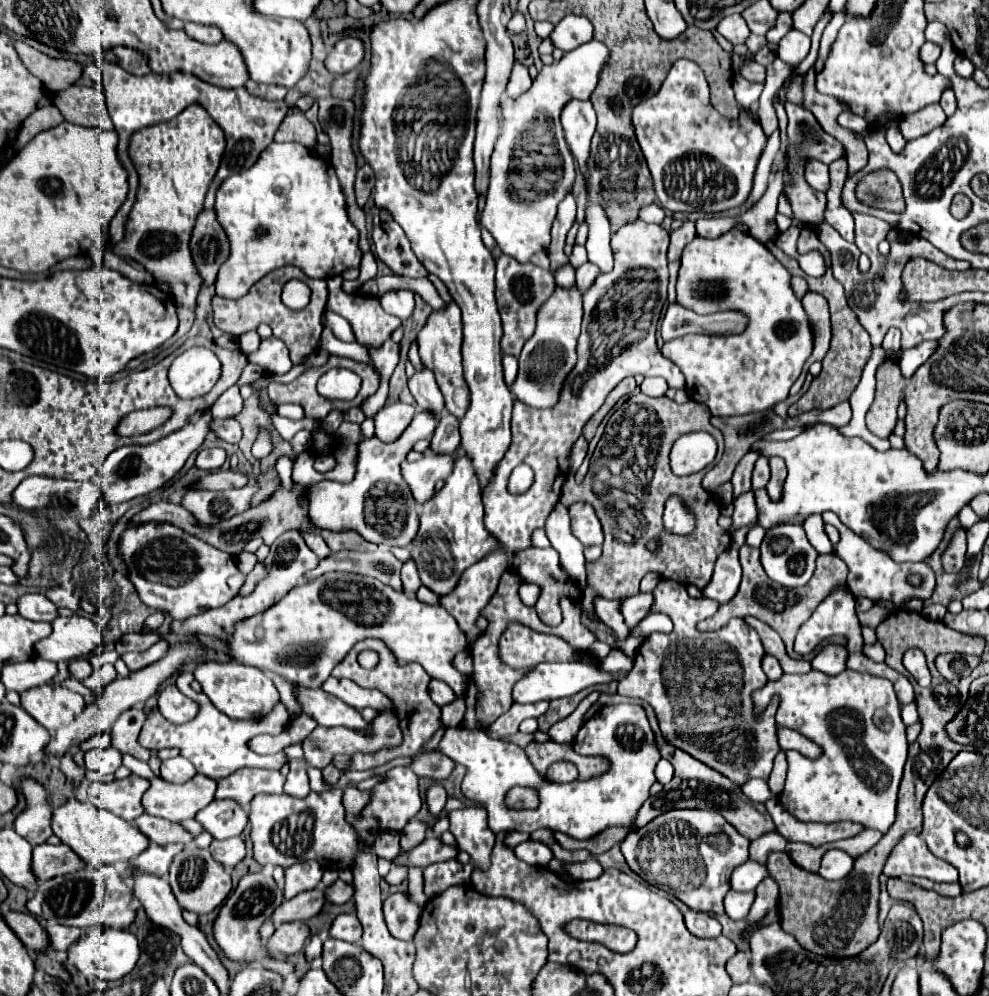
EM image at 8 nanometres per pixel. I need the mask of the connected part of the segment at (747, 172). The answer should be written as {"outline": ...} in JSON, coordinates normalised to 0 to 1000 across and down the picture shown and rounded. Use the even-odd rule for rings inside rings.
{"outline":[[[686,60],[675,72],[665,94],[641,108],[639,122],[669,209],[677,213],[706,213],[706,209],[710,213],[732,213],[746,209],[756,201],[766,159],[775,147],[772,131],[760,114],[748,116],[748,120],[736,120],[726,114],[716,100],[716,82],[702,62]]]}

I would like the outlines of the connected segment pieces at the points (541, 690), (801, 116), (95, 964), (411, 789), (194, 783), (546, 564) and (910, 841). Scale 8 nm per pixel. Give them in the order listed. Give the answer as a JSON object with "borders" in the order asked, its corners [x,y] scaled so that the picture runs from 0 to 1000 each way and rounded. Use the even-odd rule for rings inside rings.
{"borders":[[[[582,663],[578,665],[560,665],[560,667],[544,667],[534,675],[526,685],[520,689],[520,705],[526,703],[526,707],[534,705],[546,705],[546,703],[562,703],[570,699],[580,699],[582,695],[601,689],[601,687],[611,687],[617,683],[627,683],[631,677],[615,677],[605,669],[599,667],[586,667]]],[[[793,102],[797,114],[797,141],[803,145],[805,159],[827,159],[831,163],[843,163],[855,155],[853,147],[835,135],[823,114],[807,104]]],[[[89,932],[89,936],[69,954],[71,962],[75,964],[77,972],[85,980],[97,980],[101,984],[121,984],[127,978],[131,978],[142,962],[142,952],[138,948],[138,940],[127,934],[117,934],[117,932],[105,932],[105,934],[95,934]]],[[[398,771],[388,779],[390,785],[376,793],[376,805],[368,817],[382,821],[386,833],[406,833],[427,809],[423,779],[415,771]]],[[[198,777],[186,787],[170,787],[168,783],[158,781],[152,793],[146,797],[144,807],[154,819],[182,825],[198,821],[198,815],[216,803],[216,795],[218,783],[212,783],[206,777]]],[[[536,550],[536,552],[530,552],[530,554],[524,554],[520,558],[520,572],[526,576],[526,580],[530,584],[536,584],[536,586],[542,586],[546,588],[546,600],[542,604],[542,614],[546,618],[546,622],[554,629],[564,629],[568,624],[568,614],[566,614],[566,600],[576,600],[576,602],[586,602],[586,590],[584,586],[570,574],[570,570],[566,568],[566,558],[560,550]]],[[[918,835],[898,859],[894,869],[898,882],[930,880],[944,886],[969,886],[969,876],[957,863],[946,861],[928,835]]]]}

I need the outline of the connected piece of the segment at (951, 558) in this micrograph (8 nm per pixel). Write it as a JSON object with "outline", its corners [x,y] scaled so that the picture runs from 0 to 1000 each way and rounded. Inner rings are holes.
{"outline":[[[968,531],[962,544],[952,558],[952,566],[957,574],[971,574],[975,570],[975,556],[978,554],[977,533]]]}

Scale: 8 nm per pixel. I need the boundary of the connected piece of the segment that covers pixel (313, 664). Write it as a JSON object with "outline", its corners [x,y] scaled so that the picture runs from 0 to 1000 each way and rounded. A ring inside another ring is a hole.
{"outline":[[[334,574],[309,584],[293,592],[269,614],[245,622],[237,637],[226,643],[233,645],[237,665],[277,675],[307,691],[324,691],[336,671],[368,641],[388,643],[404,667],[423,665],[435,681],[451,685],[461,699],[471,695],[473,679],[457,669],[459,659],[471,649],[461,622],[447,608],[427,606],[423,600],[400,594],[384,582],[360,576]],[[356,586],[362,588],[364,602],[346,602],[346,594]]]}

